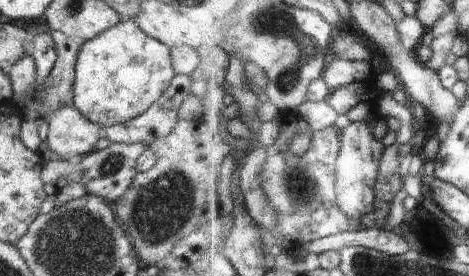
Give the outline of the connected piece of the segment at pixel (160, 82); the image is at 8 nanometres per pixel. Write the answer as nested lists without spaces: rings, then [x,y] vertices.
[[[134,19],[122,20],[80,45],[74,71],[73,105],[101,128],[127,122],[149,110],[176,75],[170,48],[147,36]]]

